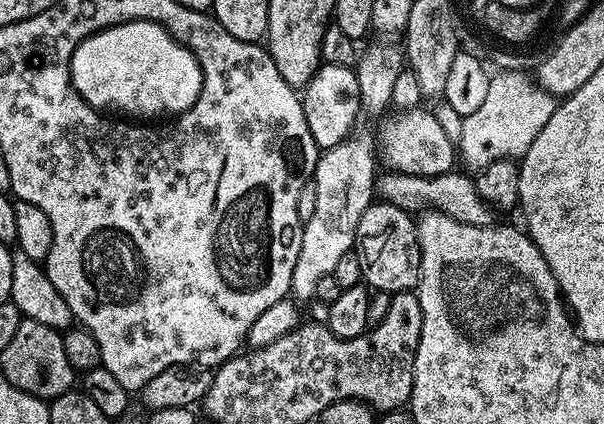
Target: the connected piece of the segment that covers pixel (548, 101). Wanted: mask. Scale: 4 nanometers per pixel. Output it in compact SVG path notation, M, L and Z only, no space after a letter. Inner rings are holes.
M498 71L490 78L490 97L484 99L482 108L482 129L478 129L478 153L486 157L490 153L490 145L506 145L510 149L510 159L521 158L530 149L530 142L544 131L544 127L557 111L559 102L554 94L543 89L533 76L519 71Z

